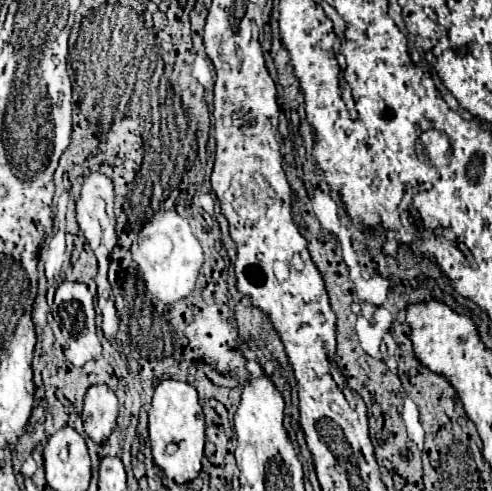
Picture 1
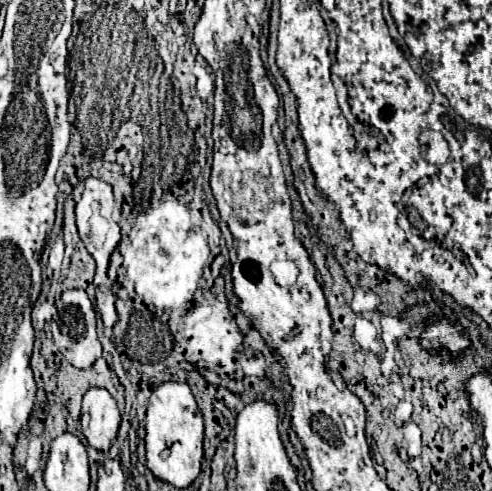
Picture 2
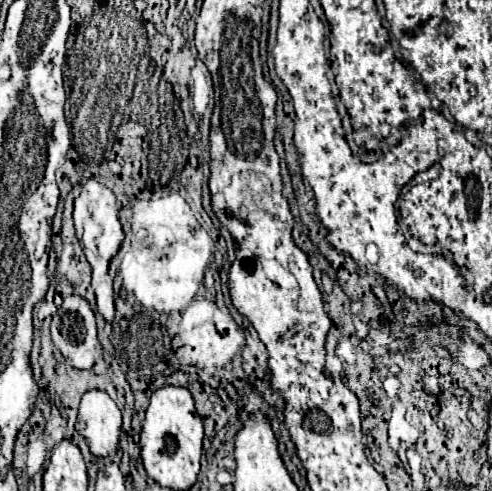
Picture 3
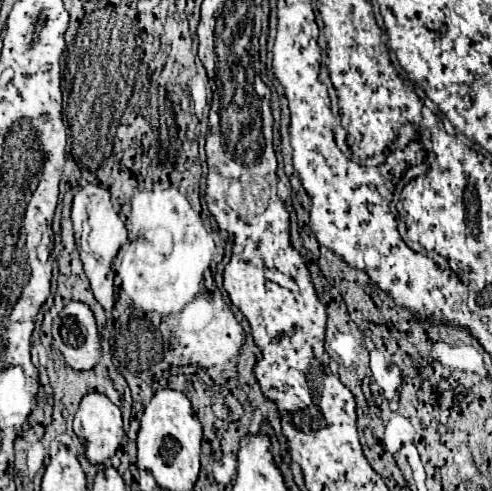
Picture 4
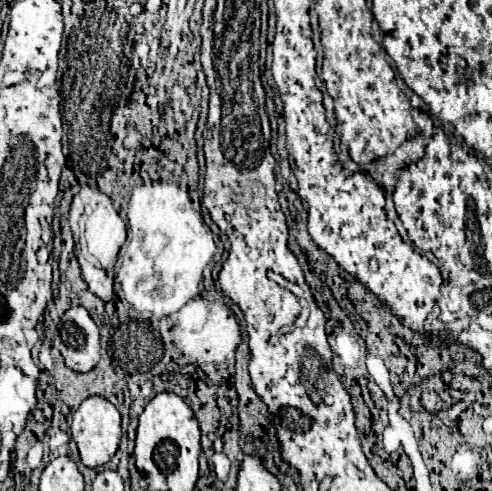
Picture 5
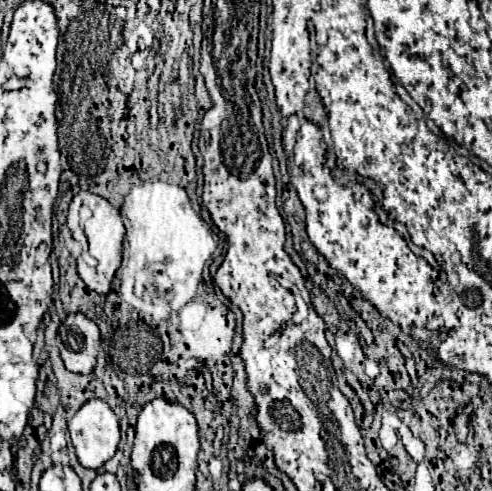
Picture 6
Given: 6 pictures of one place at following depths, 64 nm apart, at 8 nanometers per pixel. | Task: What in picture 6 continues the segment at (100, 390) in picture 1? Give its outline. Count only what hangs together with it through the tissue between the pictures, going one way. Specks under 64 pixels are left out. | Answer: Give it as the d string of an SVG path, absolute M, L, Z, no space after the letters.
M94 398L94 400L88 400L86 404L82 404L82 408L74 414L72 422L68 424L68 430L70 430L70 436L72 436L72 444L76 448L78 462L84 468L92 468L92 470L98 470L100 466L104 466L104 462L108 462L114 456L114 452L118 448L118 442L120 442L118 416L100 398Z

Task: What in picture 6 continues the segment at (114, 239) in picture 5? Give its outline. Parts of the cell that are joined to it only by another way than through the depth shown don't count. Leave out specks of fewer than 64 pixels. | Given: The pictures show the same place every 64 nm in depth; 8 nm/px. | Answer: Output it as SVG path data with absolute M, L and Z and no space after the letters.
M80 190L70 202L68 228L74 236L74 240L78 240L82 244L82 254L76 258L80 278L96 294L100 294L100 296L110 294L110 284L112 284L114 272L122 260L122 240L126 234L120 212L106 198L92 194L90 190Z

